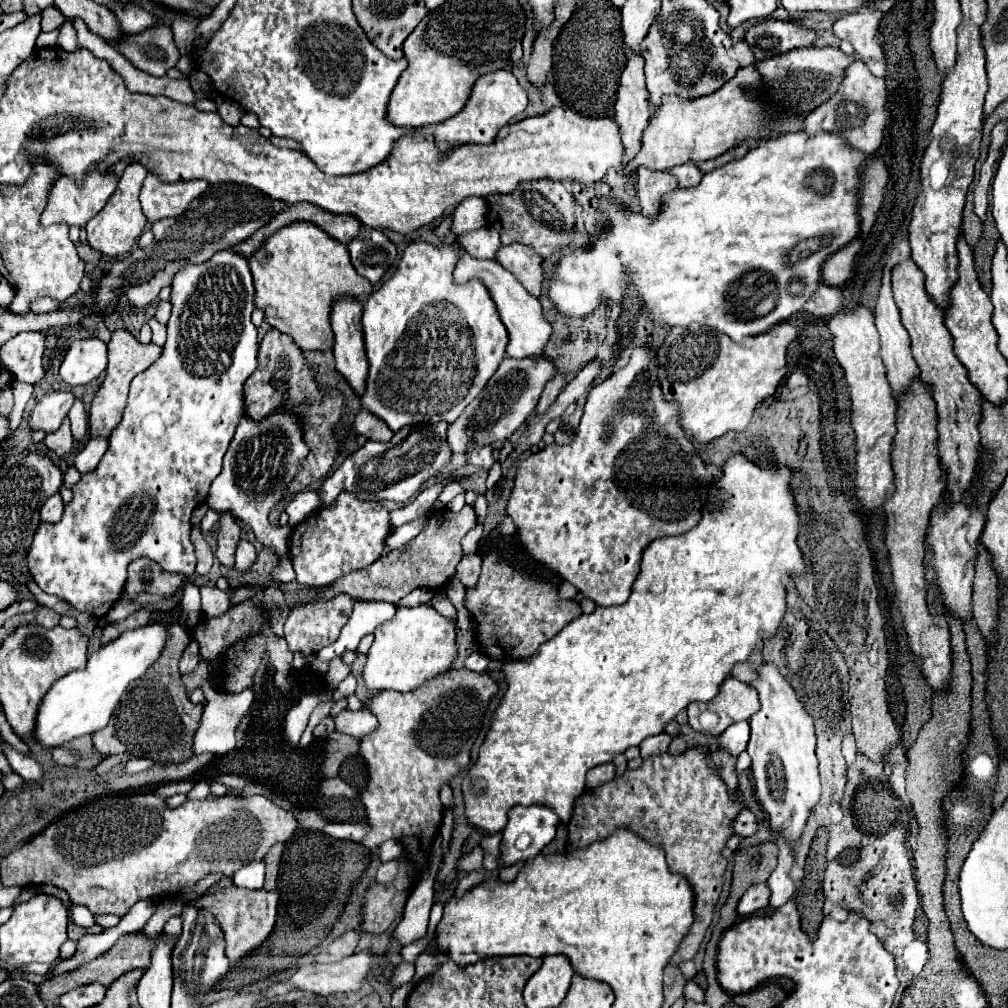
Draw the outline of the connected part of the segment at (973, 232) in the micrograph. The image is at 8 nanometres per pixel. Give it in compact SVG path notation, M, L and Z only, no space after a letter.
M970 189L970 199L966 201L964 207L964 221L962 221L962 233L966 243L974 249L980 235L982 235L982 221L978 219L978 215L974 213L974 205L972 205L972 189Z

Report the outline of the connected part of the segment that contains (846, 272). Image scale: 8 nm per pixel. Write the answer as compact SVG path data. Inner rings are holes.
M854 239L844 249L836 251L834 255L830 255L824 261L824 267L822 267L822 281L826 285L832 285L832 287L844 285L850 279L850 275L852 275L854 257L860 251L860 247L862 247L862 241L860 239Z

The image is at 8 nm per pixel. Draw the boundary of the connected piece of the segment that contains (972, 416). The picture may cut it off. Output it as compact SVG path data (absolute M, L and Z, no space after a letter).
M908 259L908 261L900 263L898 267L894 267L894 271L892 271L892 291L894 291L894 301L896 301L898 309L900 309L902 325L906 327L906 331L910 333L910 339L912 339L912 355L914 355L918 367L920 367L920 381L924 381L924 385L930 387L932 397L936 401L936 411L938 411L938 457L940 457L942 471L948 475L946 493L950 495L950 503L958 503L962 499L964 491L972 485L972 477L976 473L978 447L980 447L978 423L980 423L980 417L982 417L980 393L968 381L968 373L966 373L964 365L956 359L956 355L952 351L952 335L948 333L948 329L944 325L944 313L928 297L928 293L924 289L924 275L922 275L922 271L916 267L916 263L912 259Z

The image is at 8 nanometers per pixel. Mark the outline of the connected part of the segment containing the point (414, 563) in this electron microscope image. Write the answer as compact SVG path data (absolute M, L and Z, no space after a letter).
M464 505L458 513L452 513L450 509L440 509L440 511L434 509L424 529L412 541L408 541L402 549L386 553L384 557L374 561L368 569L348 573L336 579L334 585L320 589L312 597L304 597L304 599L298 599L296 603L288 603L288 607L292 609L292 607L308 605L312 601L326 601L330 597L336 597L336 593L350 595L354 601L388 601L392 605L398 605L398 601L414 589L422 589L422 587L440 589L448 583L448 579L454 577L456 565L462 559L460 539L474 525L476 525L476 513L474 513L474 507L470 505Z

